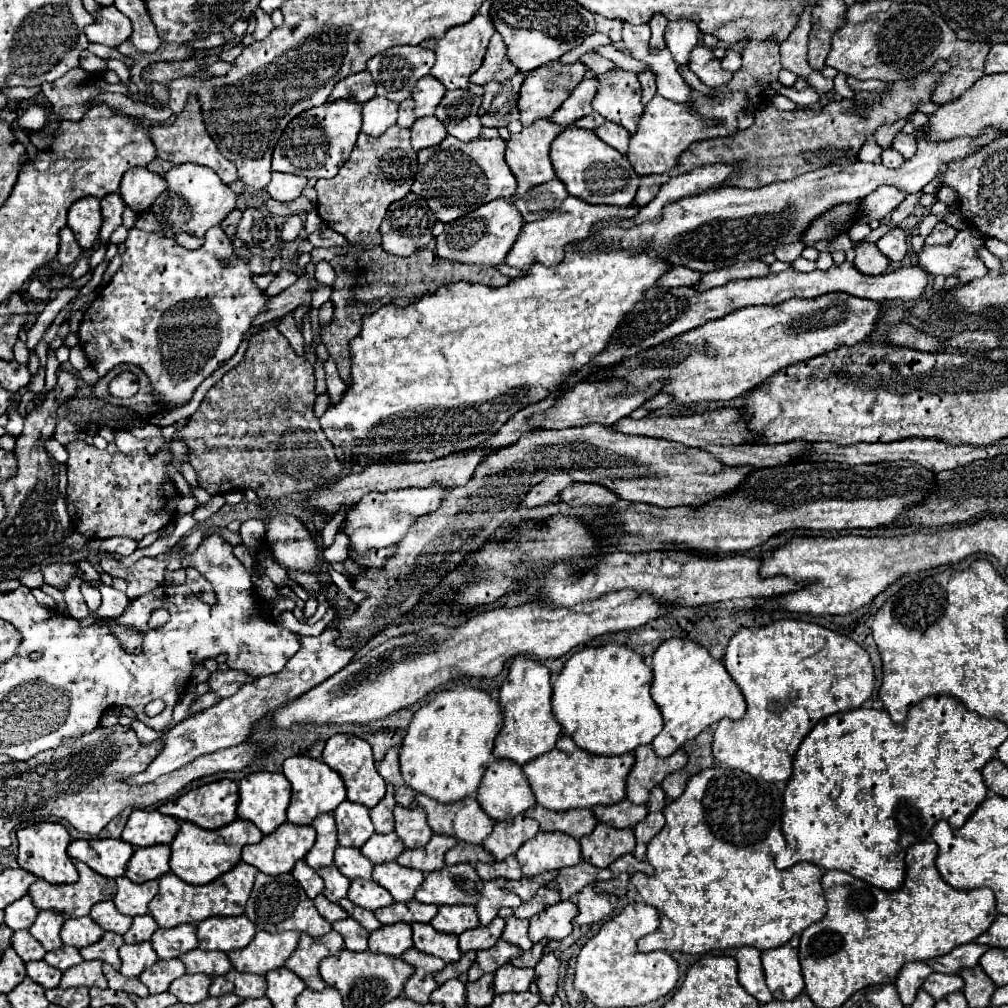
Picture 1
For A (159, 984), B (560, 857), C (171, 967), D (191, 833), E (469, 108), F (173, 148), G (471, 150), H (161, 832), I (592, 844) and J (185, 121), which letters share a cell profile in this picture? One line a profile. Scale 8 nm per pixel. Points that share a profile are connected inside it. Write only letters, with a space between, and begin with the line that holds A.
A C
B
D
E
F J
G
H
I

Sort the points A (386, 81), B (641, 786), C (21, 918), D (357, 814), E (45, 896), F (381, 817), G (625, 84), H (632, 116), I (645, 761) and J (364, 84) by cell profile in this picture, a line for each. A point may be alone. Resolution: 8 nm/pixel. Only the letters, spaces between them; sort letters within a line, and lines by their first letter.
A
B I
C
D
E
F
G H
J

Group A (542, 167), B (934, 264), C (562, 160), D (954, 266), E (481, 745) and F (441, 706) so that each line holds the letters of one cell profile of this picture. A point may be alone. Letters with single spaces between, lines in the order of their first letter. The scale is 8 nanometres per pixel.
A
B D
C
E F

